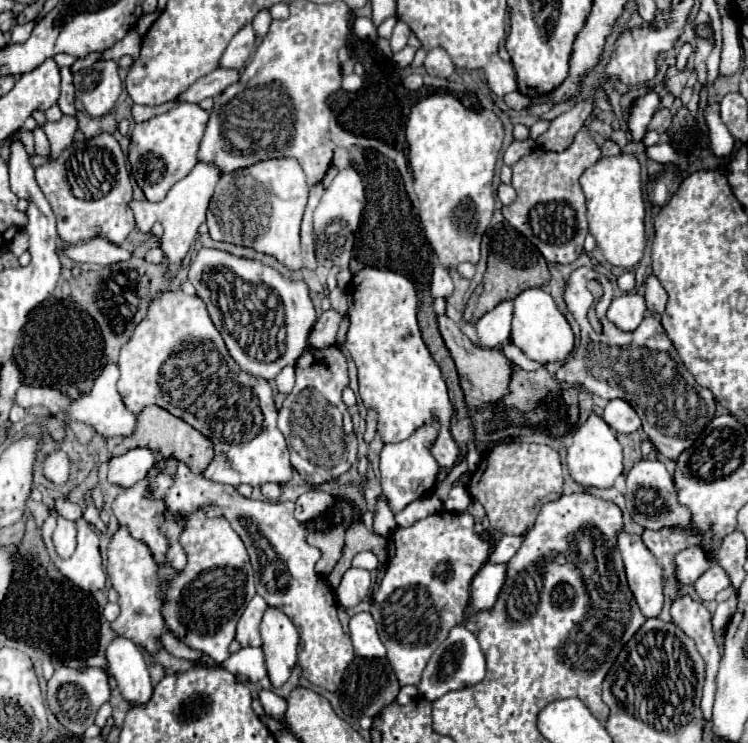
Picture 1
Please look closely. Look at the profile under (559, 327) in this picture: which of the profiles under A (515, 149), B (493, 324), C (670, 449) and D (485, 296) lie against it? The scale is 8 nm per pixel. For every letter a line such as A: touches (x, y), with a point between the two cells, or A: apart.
A: apart
B: touches (511, 319)
C: touches (571, 353)
D: touches (525, 289)

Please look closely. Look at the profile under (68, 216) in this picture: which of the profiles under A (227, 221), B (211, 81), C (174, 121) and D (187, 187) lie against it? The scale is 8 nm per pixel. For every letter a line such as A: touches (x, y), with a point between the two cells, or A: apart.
A: apart
B: apart
C: touches (127, 164)
D: touches (132, 212)

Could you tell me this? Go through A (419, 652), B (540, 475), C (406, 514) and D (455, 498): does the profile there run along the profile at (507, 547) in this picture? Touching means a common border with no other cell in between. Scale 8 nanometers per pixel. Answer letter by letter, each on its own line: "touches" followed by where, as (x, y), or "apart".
A: touches (491, 550)
B: touches (511, 534)
C: apart
D: apart

